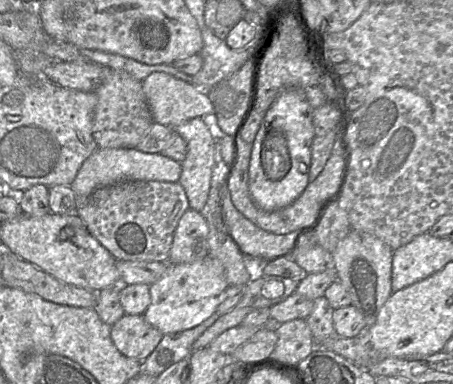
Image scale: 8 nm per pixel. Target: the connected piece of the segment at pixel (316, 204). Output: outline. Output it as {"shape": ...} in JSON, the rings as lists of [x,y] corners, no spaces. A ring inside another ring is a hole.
{"shape":[[[333,75],[333,81],[335,82],[336,90],[338,90],[339,92],[339,108],[344,114],[344,124],[342,125],[341,133],[337,137],[336,142],[334,143],[331,155],[327,160],[324,169],[314,181],[308,183],[307,187],[304,189],[301,195],[297,199],[295,199],[290,205],[284,208],[274,211],[264,211],[268,212],[268,214],[270,212],[270,217],[262,217],[261,219],[258,219],[257,222],[255,221],[255,225],[257,225],[258,227],[260,227],[265,231],[274,234],[287,234],[295,230],[308,230],[310,228],[313,228],[315,226],[315,220],[319,210],[325,203],[327,203],[332,198],[332,196],[334,195],[334,193],[336,192],[336,190],[338,189],[339,185],[343,180],[343,174],[347,165],[347,149],[344,142],[344,127],[345,127],[345,122],[347,122],[347,114],[348,114],[344,105],[344,100],[347,90],[343,88],[340,81],[340,76]]]}

